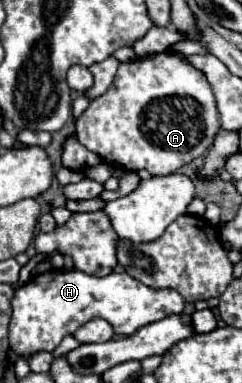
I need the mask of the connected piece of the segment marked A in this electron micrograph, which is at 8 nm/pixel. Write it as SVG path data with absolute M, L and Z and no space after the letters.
M159 52L119 64L107 92L77 118L77 138L107 164L165 176L205 156L219 132L219 110L207 76L177 52Z

